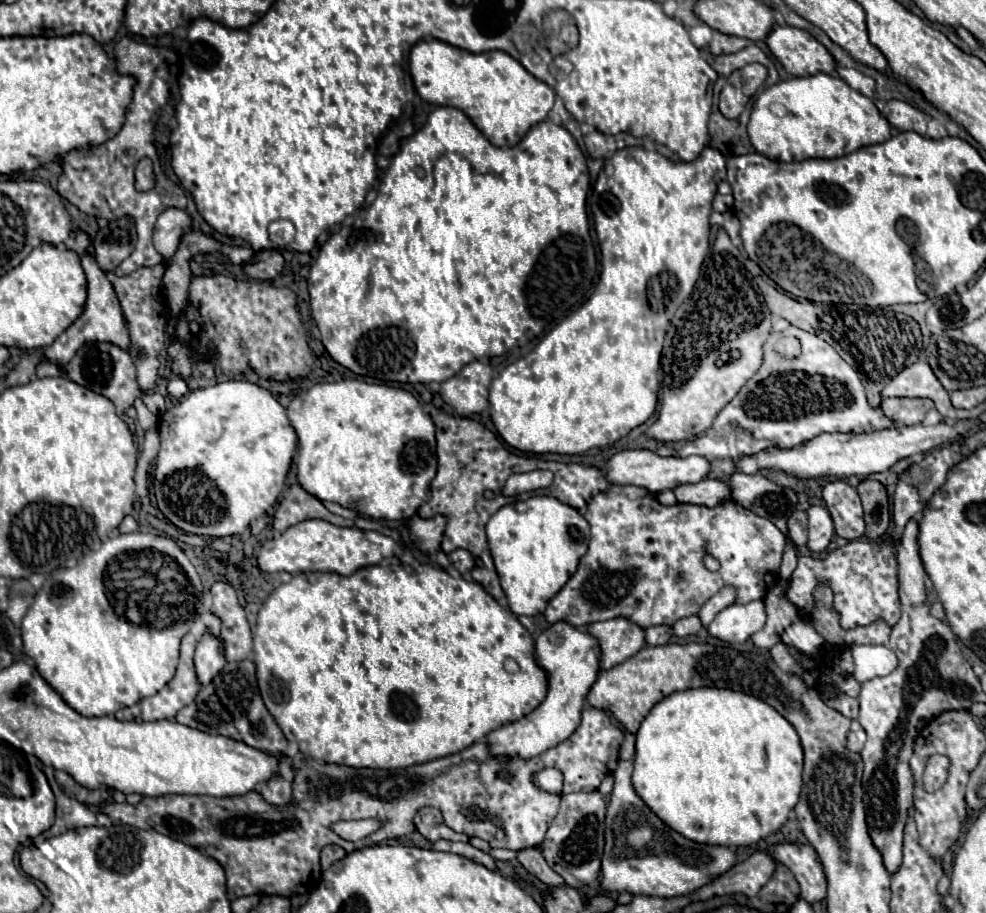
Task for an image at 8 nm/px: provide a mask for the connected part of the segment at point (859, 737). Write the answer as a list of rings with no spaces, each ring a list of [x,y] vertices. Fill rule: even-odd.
[[[863,729],[850,731],[850,736],[848,736],[848,748],[850,748],[852,752],[860,752],[860,750],[864,748],[866,740],[867,736]]]

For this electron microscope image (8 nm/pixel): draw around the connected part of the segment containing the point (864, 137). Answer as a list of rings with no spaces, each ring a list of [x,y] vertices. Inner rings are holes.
[[[814,74],[808,78],[790,78],[764,90],[754,104],[748,122],[748,134],[752,146],[762,156],[780,162],[802,162],[808,158],[840,158],[862,146],[886,142],[892,136],[892,126],[878,112],[878,108],[870,98],[850,88],[842,78],[830,74]]]

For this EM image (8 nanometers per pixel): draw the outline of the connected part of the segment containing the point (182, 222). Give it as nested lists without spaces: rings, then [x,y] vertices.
[[[166,208],[156,222],[154,228],[154,246],[158,252],[170,260],[174,256],[184,234],[192,230],[192,216],[184,208]]]

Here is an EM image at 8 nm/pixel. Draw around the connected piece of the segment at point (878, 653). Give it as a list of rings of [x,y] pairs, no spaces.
[[[852,646],[852,656],[854,656],[854,678],[858,682],[866,682],[878,676],[888,676],[890,672],[894,672],[898,668],[898,658],[896,654],[888,648],[888,646]]]

